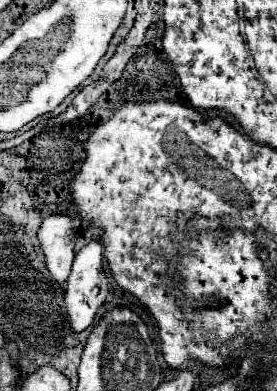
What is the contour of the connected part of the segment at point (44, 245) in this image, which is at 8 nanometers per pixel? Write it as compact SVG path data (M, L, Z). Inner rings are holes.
M48 215L38 229L38 247L44 253L46 267L58 285L64 285L74 261L74 221L68 215Z

